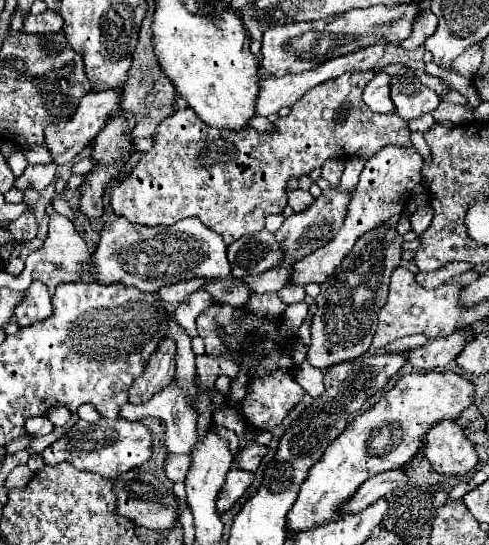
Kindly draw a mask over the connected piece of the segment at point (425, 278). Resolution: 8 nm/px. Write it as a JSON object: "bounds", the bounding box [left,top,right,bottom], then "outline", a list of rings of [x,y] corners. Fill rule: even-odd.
{"bounds":[416,263,472,289],"outline":[[[448,263],[448,265],[444,265],[444,267],[438,269],[438,271],[418,273],[418,275],[416,275],[416,283],[422,285],[424,289],[434,289],[434,287],[446,283],[450,277],[460,275],[460,273],[468,271],[468,269],[472,269],[472,265],[468,265],[468,263]]]}

